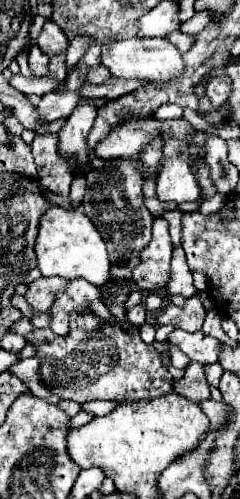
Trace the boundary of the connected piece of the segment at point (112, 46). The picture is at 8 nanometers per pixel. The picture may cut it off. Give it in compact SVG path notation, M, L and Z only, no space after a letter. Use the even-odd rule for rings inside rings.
M122 39L122 41L106 41L106 49L102 49L102 65L118 79L142 79L146 83L172 83L182 77L184 61L182 53L168 39Z

